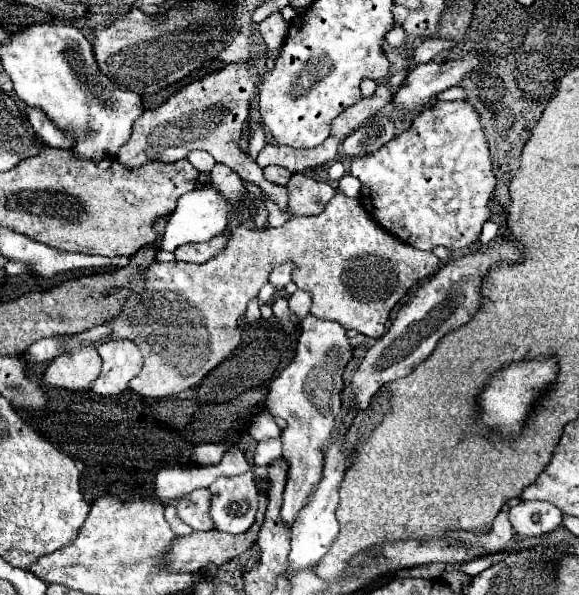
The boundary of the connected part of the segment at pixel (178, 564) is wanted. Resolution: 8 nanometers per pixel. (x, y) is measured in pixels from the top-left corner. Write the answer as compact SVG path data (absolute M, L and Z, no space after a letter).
M260 494L260 508L258 508L258 514L256 514L256 522L244 534L228 534L228 532L220 532L220 530L210 530L210 532L192 532L188 536L176 536L172 546L170 546L170 552L166 556L168 570L192 570L192 572L198 572L206 564L222 566L222 564L230 562L232 558L248 552L258 540L258 532L260 532L260 526L264 522L266 506L268 506L268 498L264 494Z

